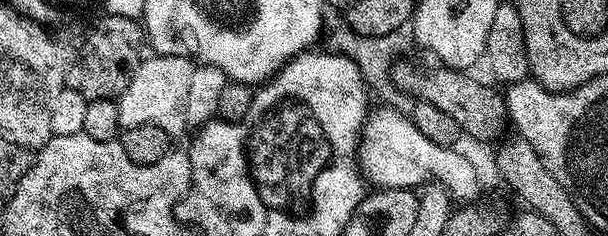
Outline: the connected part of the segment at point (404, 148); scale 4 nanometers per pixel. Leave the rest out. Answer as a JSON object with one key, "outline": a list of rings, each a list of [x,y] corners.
{"outline":[[[379,106],[367,117],[363,134],[359,137],[357,159],[360,169],[368,181],[375,186],[416,186],[422,185],[427,175],[436,177],[440,185],[453,180],[443,166],[433,164],[435,144],[417,130],[417,126],[406,115],[403,116],[391,106]]]}

